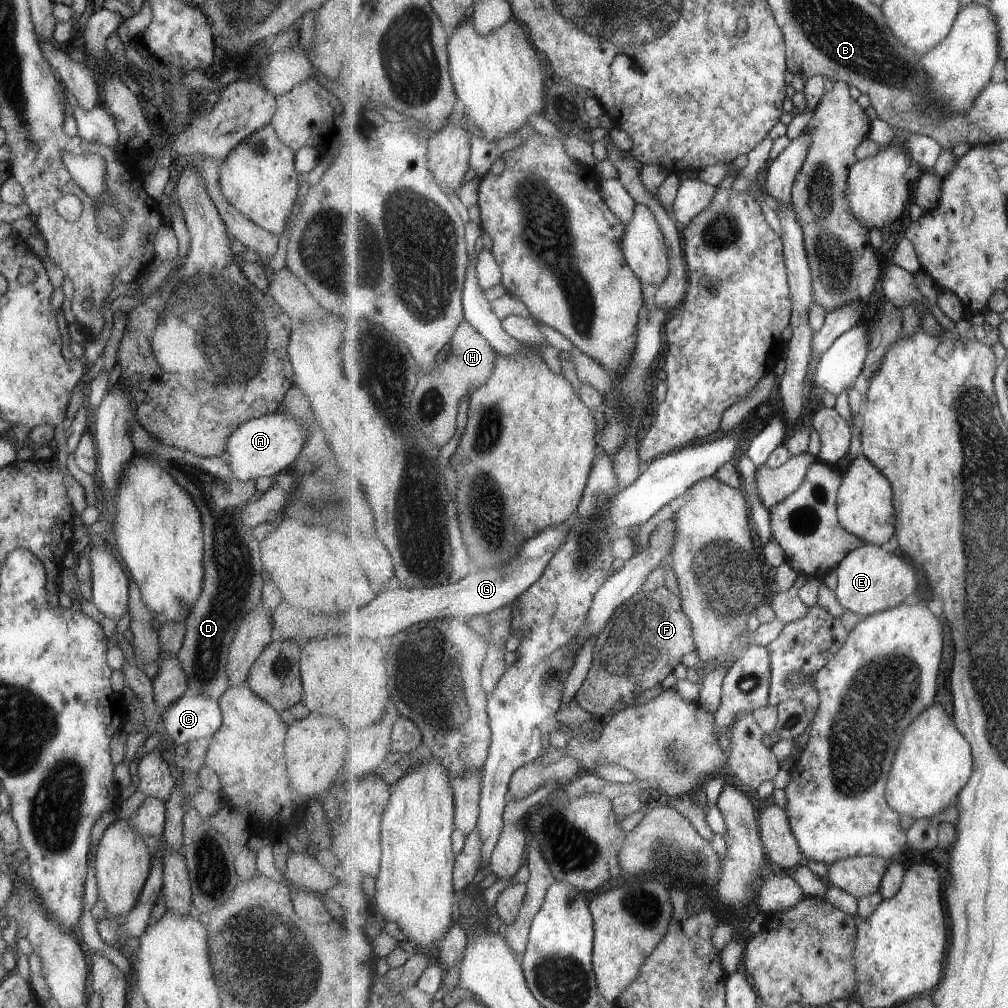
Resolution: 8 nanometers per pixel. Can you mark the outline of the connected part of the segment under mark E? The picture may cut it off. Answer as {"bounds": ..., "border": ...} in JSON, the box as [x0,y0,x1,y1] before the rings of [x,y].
{"bounds":[836,543,920,619],"border":[[[872,543],[851,552],[836,572],[839,579],[836,591],[840,602],[847,611],[854,612],[861,619],[900,606],[915,595],[920,586],[918,569],[908,558],[886,552],[882,546]]]}

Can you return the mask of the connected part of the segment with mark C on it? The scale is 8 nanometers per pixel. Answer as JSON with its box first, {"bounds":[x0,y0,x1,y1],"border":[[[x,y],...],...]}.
{"bounds":[160,691,223,746],"border":[[[189,691],[161,711],[160,716],[165,732],[176,746],[202,738],[210,740],[223,719],[218,700]]]}

